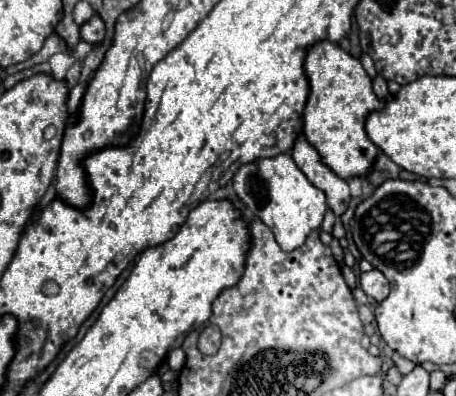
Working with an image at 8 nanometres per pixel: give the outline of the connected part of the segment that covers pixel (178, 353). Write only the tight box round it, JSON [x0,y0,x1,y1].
[168,349,186,371]

